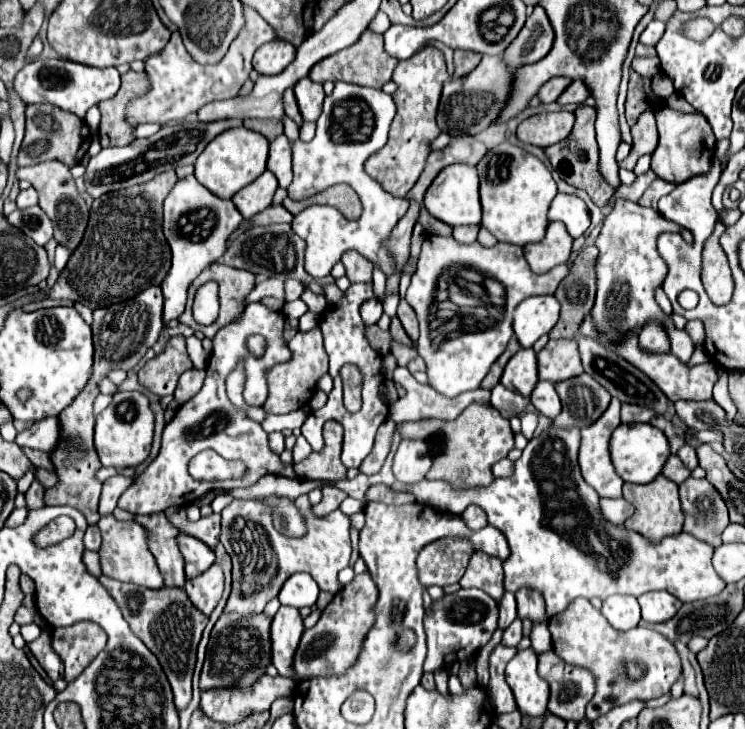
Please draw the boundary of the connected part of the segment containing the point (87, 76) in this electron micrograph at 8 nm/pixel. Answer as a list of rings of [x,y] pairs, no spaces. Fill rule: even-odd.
[[[35,59],[17,73],[15,91],[27,105],[53,103],[79,117],[85,117],[89,107],[105,99],[111,99],[119,91],[119,71],[115,67],[83,67],[79,63],[71,63],[65,59]]]

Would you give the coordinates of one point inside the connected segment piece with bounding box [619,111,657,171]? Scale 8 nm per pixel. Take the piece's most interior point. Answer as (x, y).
(644, 132)

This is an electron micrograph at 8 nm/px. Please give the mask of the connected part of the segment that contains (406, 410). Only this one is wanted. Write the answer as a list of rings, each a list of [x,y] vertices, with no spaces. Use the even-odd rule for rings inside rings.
[[[397,367],[393,371],[393,381],[397,385],[401,385],[405,389],[406,394],[403,399],[395,401],[391,407],[389,407],[389,417],[395,421],[395,423],[403,423],[403,421],[419,421],[419,419],[427,419],[427,417],[433,417],[433,419],[455,419],[465,407],[469,407],[471,403],[489,403],[491,399],[491,391],[479,387],[475,391],[469,391],[469,393],[461,393],[457,395],[455,399],[451,397],[445,397],[441,393],[437,393],[433,387],[429,385],[421,385],[418,381],[415,381],[415,377],[409,373],[407,367]]]

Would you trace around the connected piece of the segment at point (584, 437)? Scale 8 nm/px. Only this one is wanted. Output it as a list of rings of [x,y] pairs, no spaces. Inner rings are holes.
[[[611,399],[607,411],[591,425],[581,429],[581,449],[579,449],[579,465],[581,465],[581,473],[585,477],[585,481],[601,495],[601,497],[621,497],[621,489],[623,489],[623,479],[617,475],[613,463],[611,463],[611,455],[609,455],[609,439],[613,429],[619,425],[619,407],[621,403]]]

